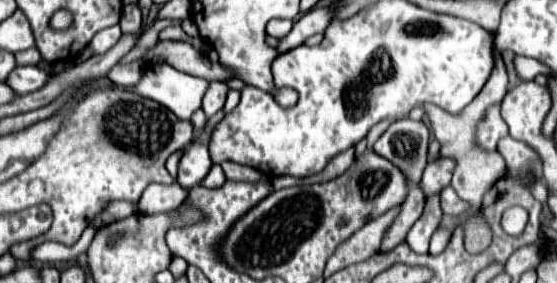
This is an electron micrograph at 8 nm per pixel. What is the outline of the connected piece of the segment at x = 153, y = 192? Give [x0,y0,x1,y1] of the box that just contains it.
[138,184,188,216]

